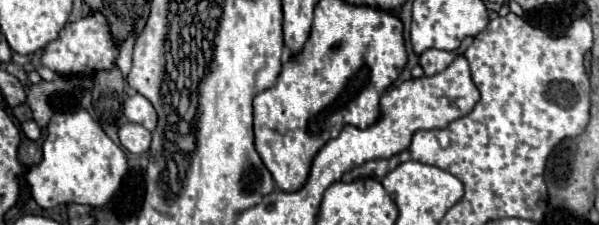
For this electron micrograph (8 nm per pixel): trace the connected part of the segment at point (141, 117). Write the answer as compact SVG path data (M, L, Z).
M136 93L136 95L132 95L132 97L126 99L126 103L124 103L124 115L128 117L128 121L138 123L138 125L144 125L148 131L154 131L156 129L156 123L158 123L156 109L140 93Z

